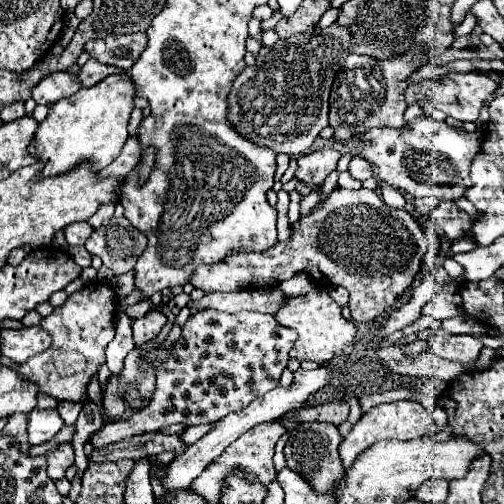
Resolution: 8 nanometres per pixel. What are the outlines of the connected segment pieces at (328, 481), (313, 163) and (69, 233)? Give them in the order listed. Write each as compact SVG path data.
M301 422L295 428L289 430L289 440L285 446L285 460L291 470L297 470L317 492L333 494L331 486L335 486L345 468L341 466L339 458L339 444L341 444L341 434L335 424L329 422Z
M323 148L311 154L305 154L297 160L297 172L295 178L305 184L321 186L323 180L337 168L341 154L333 148Z
M75 222L75 224L69 224L63 232L65 232L67 242L73 244L73 246L77 246L77 244L83 244L91 236L93 228L87 222Z

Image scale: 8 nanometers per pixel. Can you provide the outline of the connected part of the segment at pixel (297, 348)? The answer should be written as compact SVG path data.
M315 288L313 292L297 298L289 298L289 302L275 314L277 322L283 326L289 326L297 330L299 340L295 342L291 350L291 358L297 360L313 360L317 364L327 364L333 358L339 358L343 354L343 348L353 342L357 334L357 326L351 320L345 320L341 316L339 304L327 294L325 288Z

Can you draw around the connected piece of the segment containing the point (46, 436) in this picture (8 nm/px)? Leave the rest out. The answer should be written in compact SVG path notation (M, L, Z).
M31 410L27 426L29 444L45 444L63 428L63 420L57 410Z

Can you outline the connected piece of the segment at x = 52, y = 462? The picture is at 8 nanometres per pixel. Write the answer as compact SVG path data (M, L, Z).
M65 442L65 444L57 446L55 450L47 452L45 458L47 458L47 474L49 474L49 478L53 478L53 480L63 478L63 476L65 476L65 470L67 470L67 468L73 464L73 460L75 460L71 442Z

